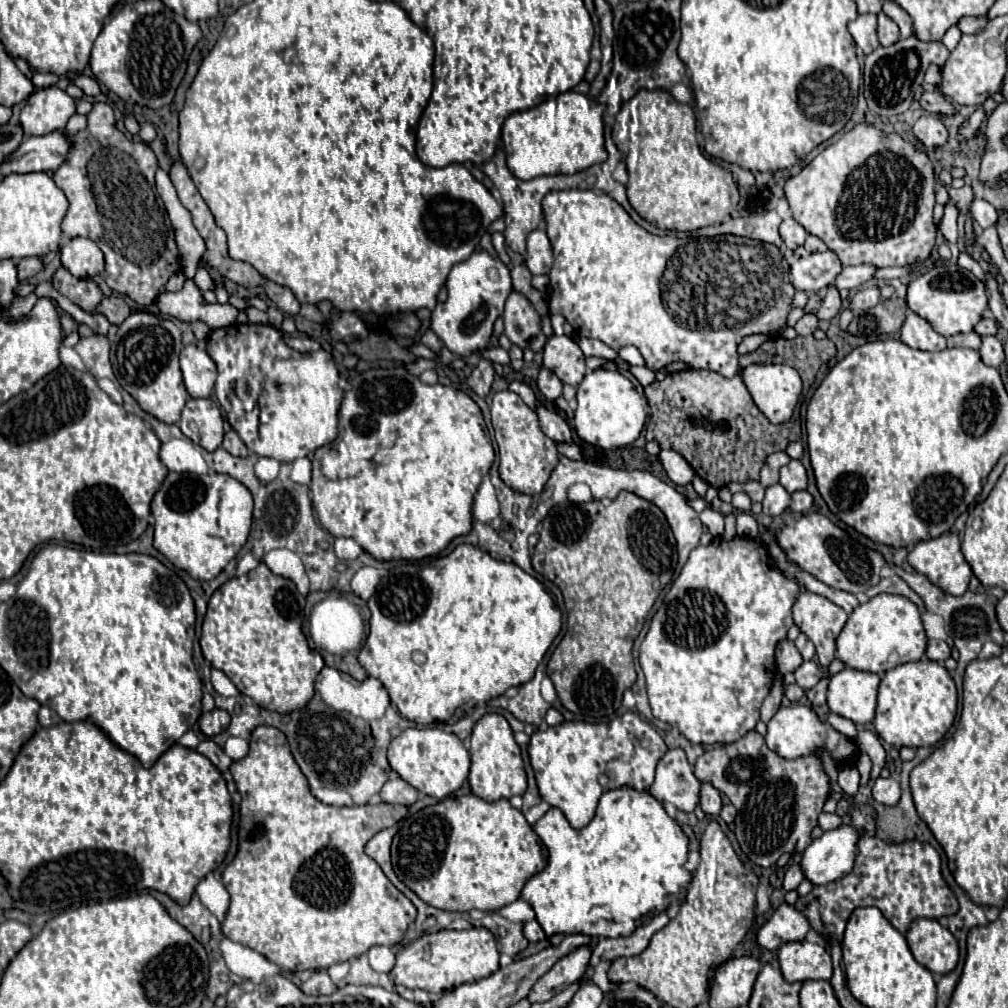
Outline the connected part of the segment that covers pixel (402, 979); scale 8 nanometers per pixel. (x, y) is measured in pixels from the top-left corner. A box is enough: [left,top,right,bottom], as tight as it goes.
[390,926,498,994]

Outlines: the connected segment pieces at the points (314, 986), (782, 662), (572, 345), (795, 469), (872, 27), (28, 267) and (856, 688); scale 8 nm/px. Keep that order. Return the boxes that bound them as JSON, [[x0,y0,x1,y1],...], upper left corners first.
[[300,970,336,996],[776,638,802,674],[544,336,586,386],[780,460,808,494],[848,14,880,54],[18,256,44,282],[828,668,880,724]]

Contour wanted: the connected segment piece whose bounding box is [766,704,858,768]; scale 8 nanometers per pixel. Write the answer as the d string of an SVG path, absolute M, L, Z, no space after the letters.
M790 704L790 706L780 708L774 714L774 718L768 722L766 744L770 750L774 750L782 758L800 758L800 756L808 756L812 752L818 752L822 756L830 754L840 768L854 764L854 758L858 752L858 746L852 738L836 732L828 722L822 722L818 718L818 714L814 712L814 708L806 706L806 704Z

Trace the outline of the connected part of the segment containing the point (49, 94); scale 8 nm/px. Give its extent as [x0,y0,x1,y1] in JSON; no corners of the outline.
[20,86,76,136]

